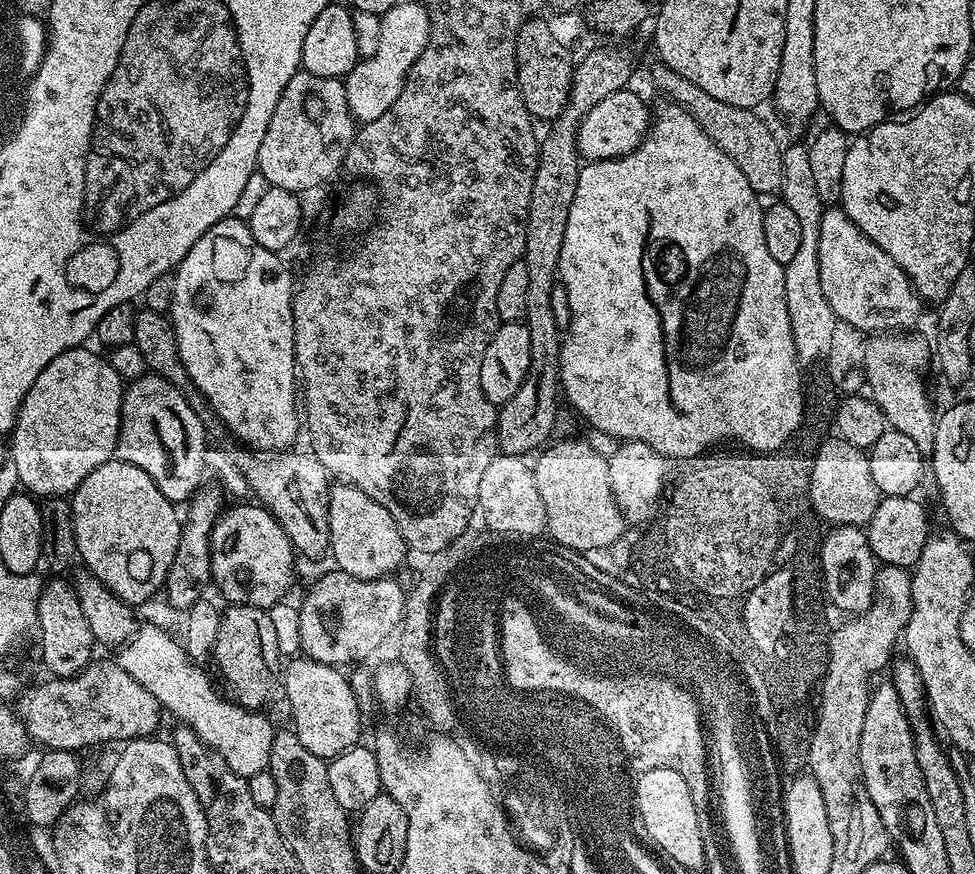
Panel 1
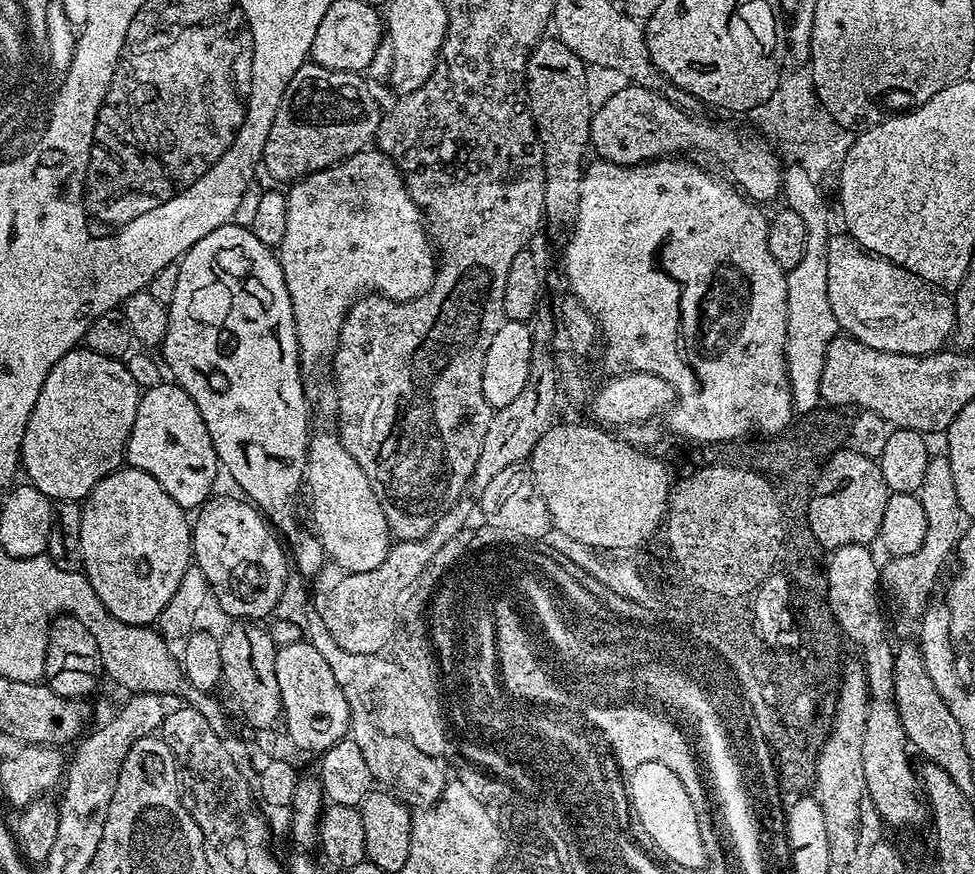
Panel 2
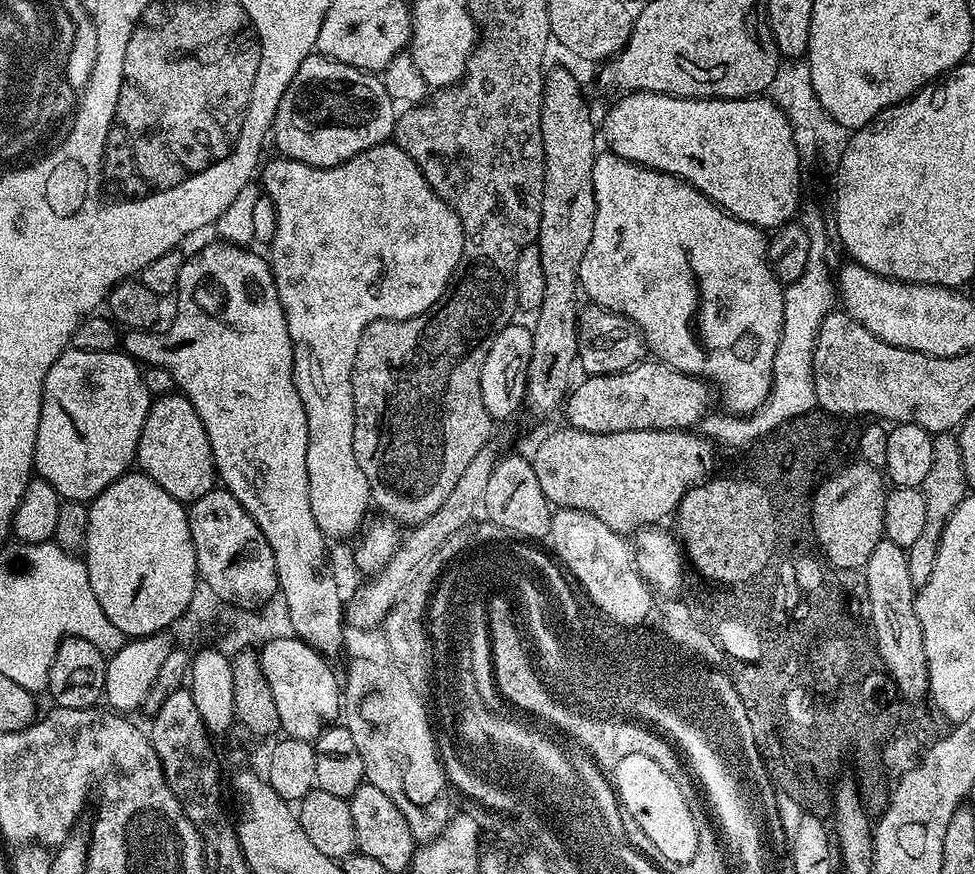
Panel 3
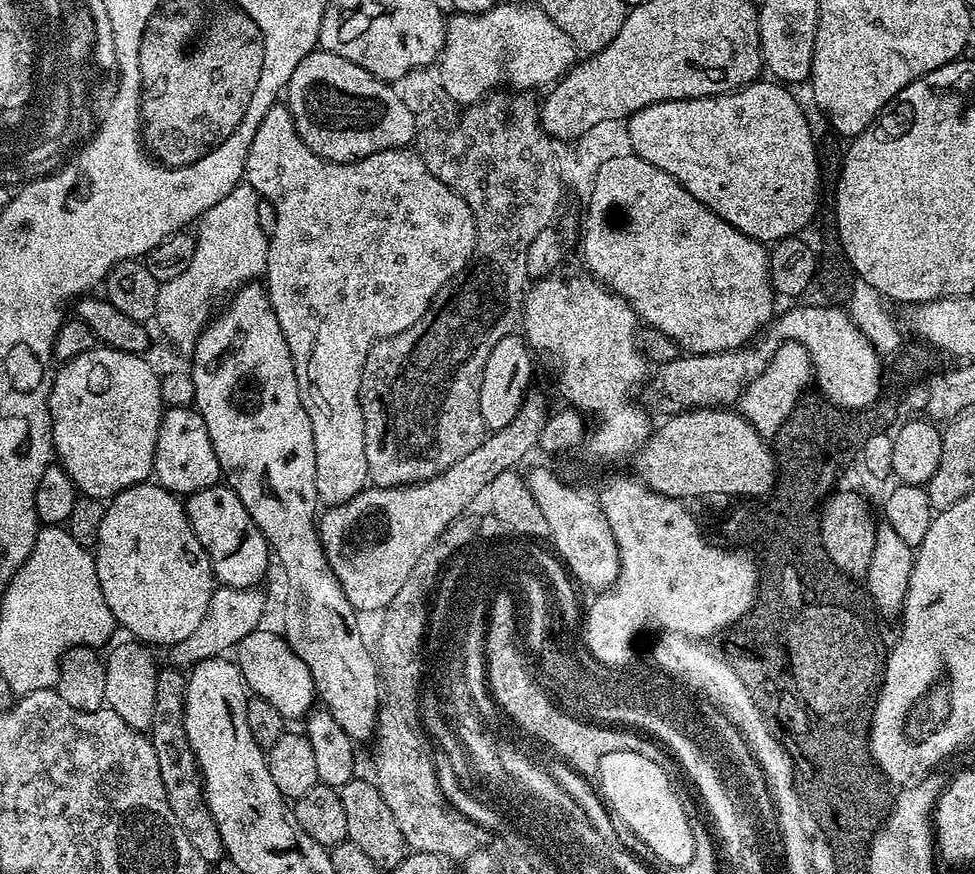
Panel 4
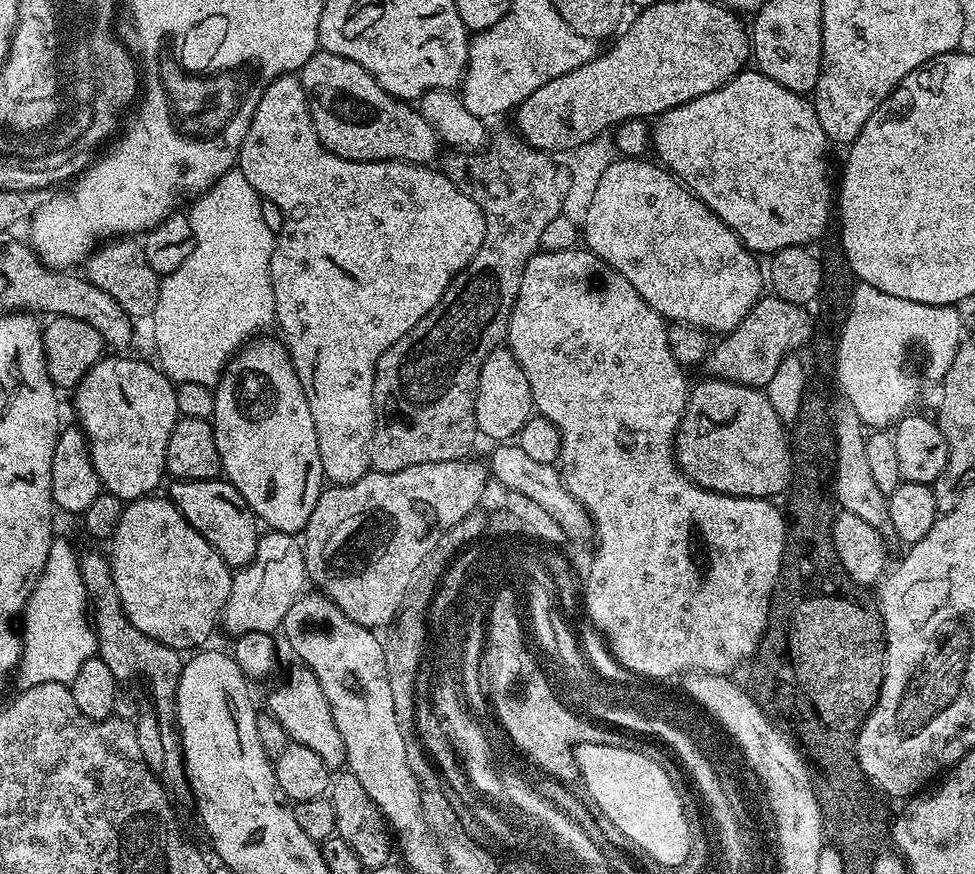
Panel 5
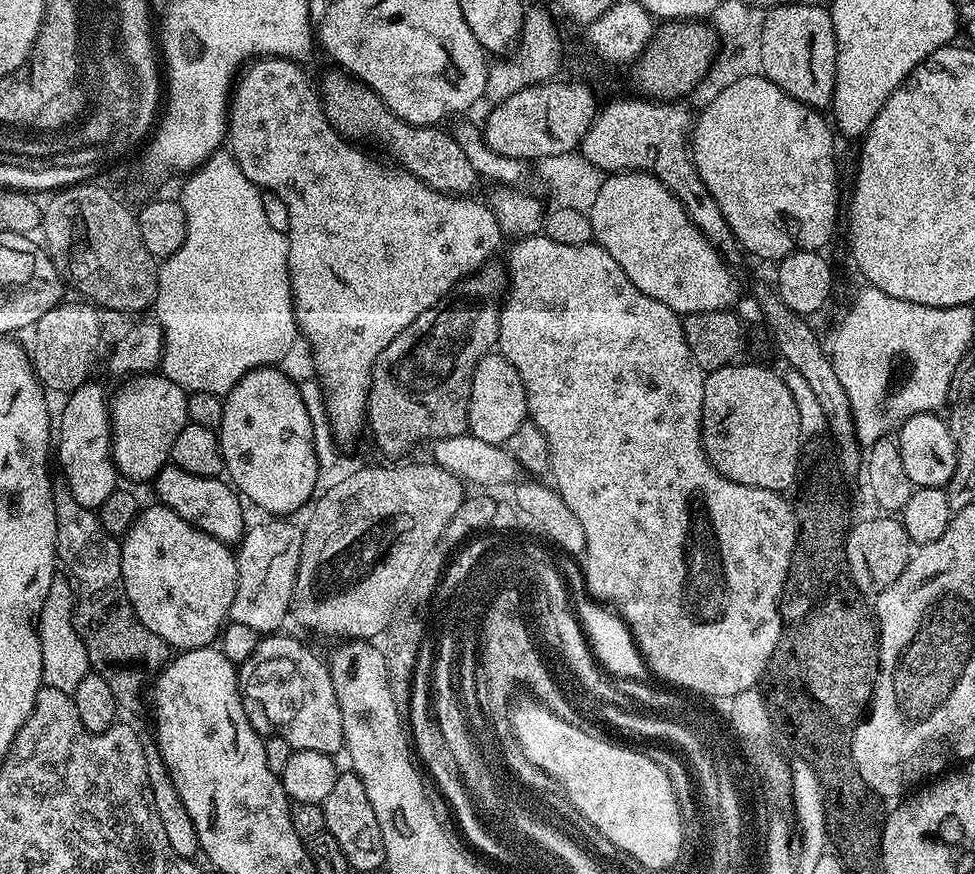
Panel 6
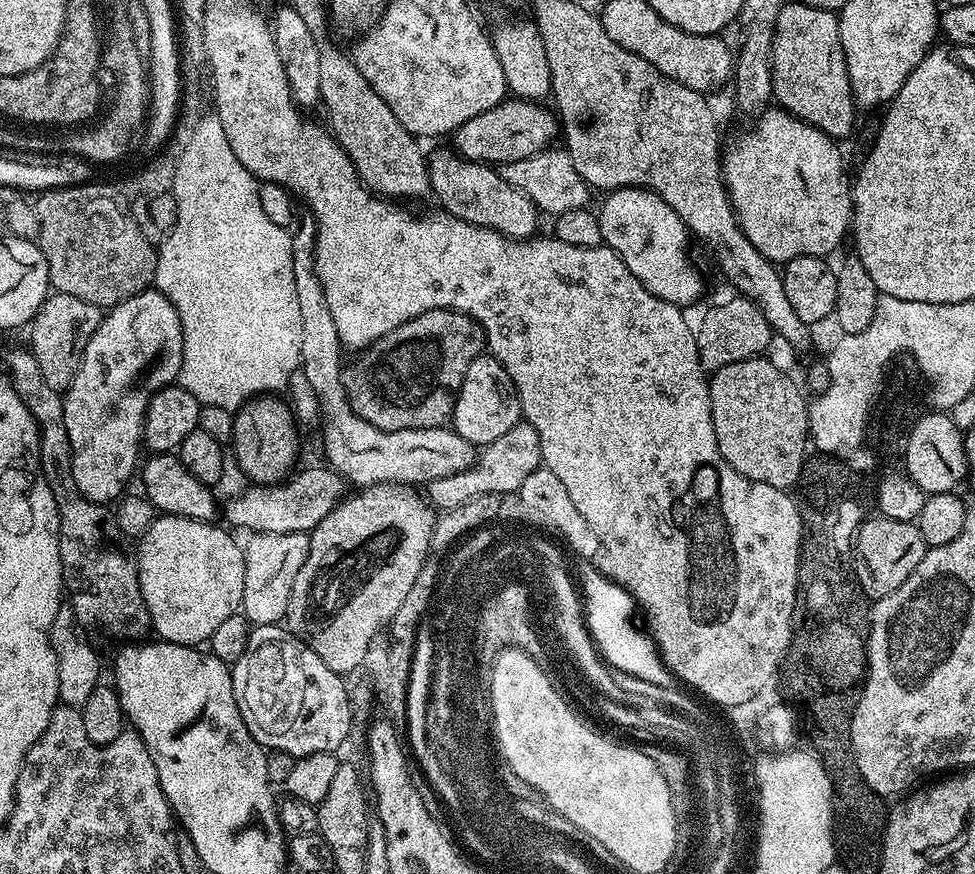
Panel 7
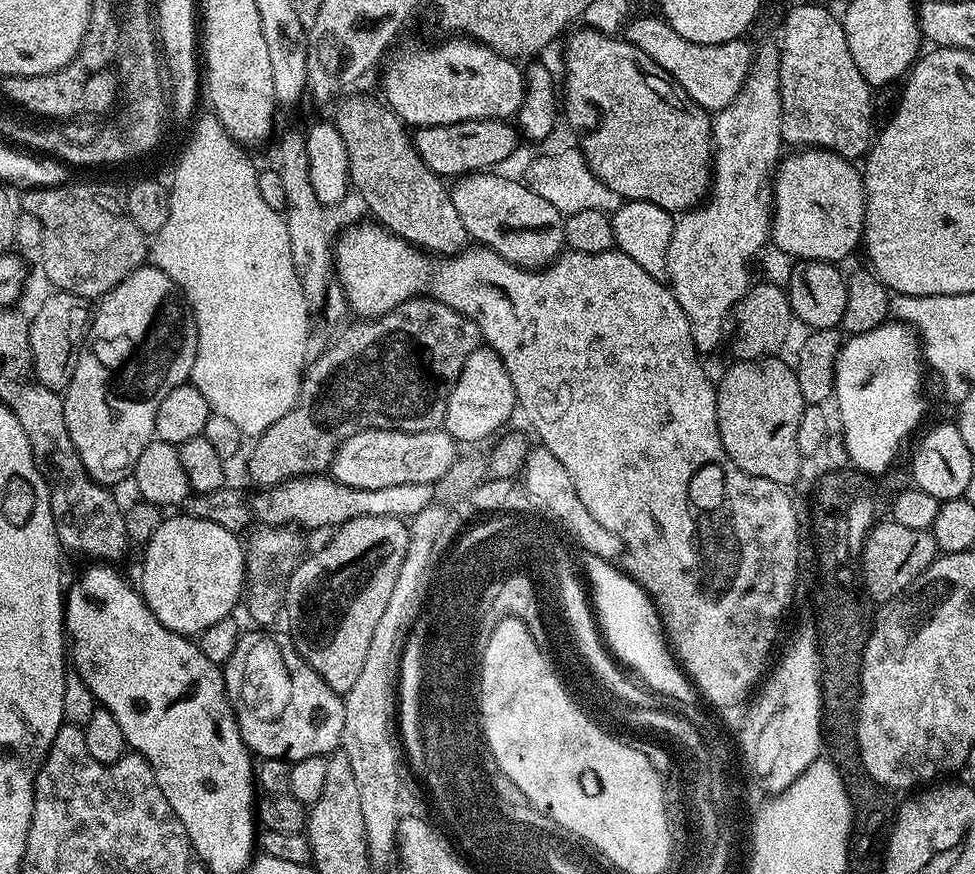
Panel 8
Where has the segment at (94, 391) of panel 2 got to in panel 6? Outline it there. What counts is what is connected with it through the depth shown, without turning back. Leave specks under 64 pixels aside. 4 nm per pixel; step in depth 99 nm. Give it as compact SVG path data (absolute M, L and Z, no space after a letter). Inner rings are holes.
M136 374L121 384L124 385L110 396L112 463L121 477L151 481L169 463L178 434L190 422L189 393L163 374Z

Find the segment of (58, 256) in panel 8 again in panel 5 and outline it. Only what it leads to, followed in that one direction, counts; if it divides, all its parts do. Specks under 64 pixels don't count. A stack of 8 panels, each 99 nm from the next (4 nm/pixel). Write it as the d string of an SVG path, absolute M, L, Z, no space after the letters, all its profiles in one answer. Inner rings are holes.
M116 238L104 242L89 255L83 265L82 272L86 279L98 290L106 290L114 302L123 310L125 317L151 317L154 306L158 306L161 276L150 270L150 262L146 262L144 245L136 238Z

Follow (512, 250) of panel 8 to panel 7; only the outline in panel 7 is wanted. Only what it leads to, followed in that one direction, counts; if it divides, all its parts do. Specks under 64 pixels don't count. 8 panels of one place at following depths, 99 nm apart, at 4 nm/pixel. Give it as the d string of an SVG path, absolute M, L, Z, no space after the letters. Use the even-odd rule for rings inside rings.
M440 148L436 153L427 157L429 182L431 184L431 195L436 195L436 200L443 211L450 213L454 218L462 218L471 224L477 224L483 228L492 228L498 234L509 236L512 240L527 240L535 237L536 232L536 216L538 210L534 206L534 202L530 198L526 198L526 194L522 194L522 190L514 190L514 186L510 186L510 182L506 182L500 176L499 171L495 167L489 166L479 160L466 160L459 152Z

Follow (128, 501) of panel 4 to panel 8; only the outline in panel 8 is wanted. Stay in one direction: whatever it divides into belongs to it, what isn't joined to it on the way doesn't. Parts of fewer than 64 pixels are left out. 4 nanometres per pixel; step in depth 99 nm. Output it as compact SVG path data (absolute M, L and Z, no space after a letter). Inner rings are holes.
M180 514L164 518L158 530L154 531L154 536L143 545L144 565L140 568L138 591L144 597L144 605L154 614L154 618L158 618L158 622L162 622L162 626L166 626L166 630L196 638L202 630L206 630L206 626L214 626L214 622L222 622L222 618L237 611L236 603L239 600L241 603L246 592L245 545L241 537L226 530L226 526L187 514L176 515Z

